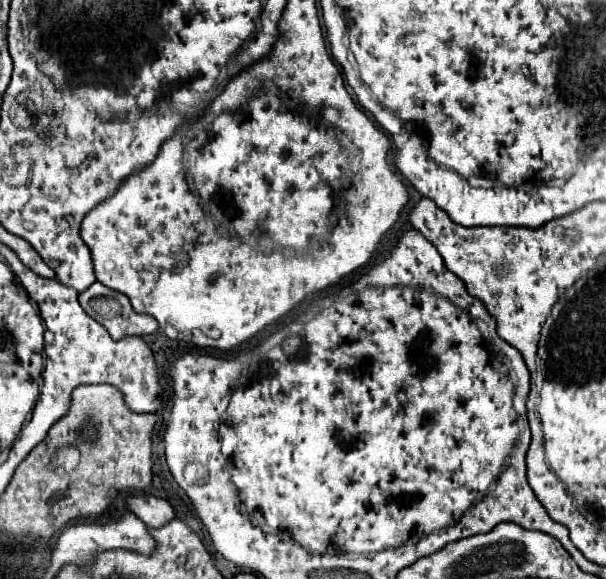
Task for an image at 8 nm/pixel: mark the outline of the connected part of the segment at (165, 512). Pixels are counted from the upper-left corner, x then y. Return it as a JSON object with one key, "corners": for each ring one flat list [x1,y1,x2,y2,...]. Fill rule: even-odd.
{"corners":[[150,494,126,496,126,506,148,528,160,528,174,518,174,508,170,506,170,502,156,498,156,496,150,496]]}

